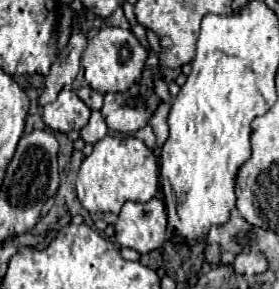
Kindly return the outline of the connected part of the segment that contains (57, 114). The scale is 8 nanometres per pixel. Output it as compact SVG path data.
M63 88L57 100L43 108L45 124L57 132L79 132L89 122L89 114L91 110L71 88Z

